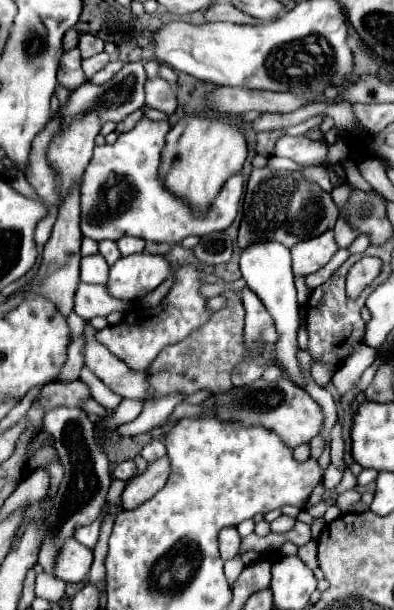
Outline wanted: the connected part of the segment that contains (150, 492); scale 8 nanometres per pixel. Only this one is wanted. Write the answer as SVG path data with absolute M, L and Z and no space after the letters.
M160 458L148 464L142 476L136 476L132 482L128 482L122 494L122 508L132 510L132 508L138 508L142 502L150 500L166 484L168 474L170 474L168 458Z

